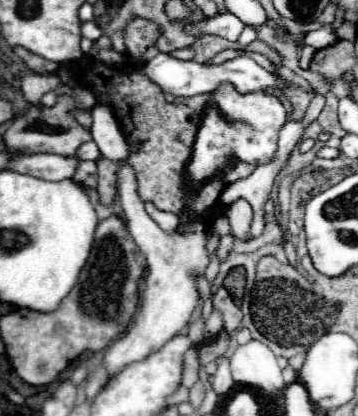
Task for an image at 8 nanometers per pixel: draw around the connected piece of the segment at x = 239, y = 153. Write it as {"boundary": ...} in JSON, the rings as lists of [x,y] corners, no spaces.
{"boundary":[[[220,84],[214,92],[214,102],[202,114],[192,156],[186,164],[186,178],[192,186],[200,186],[218,172],[224,172],[234,158],[254,166],[272,162],[278,148],[278,132],[284,124],[286,110],[276,96],[268,96],[262,90],[240,94],[232,84]]]}

